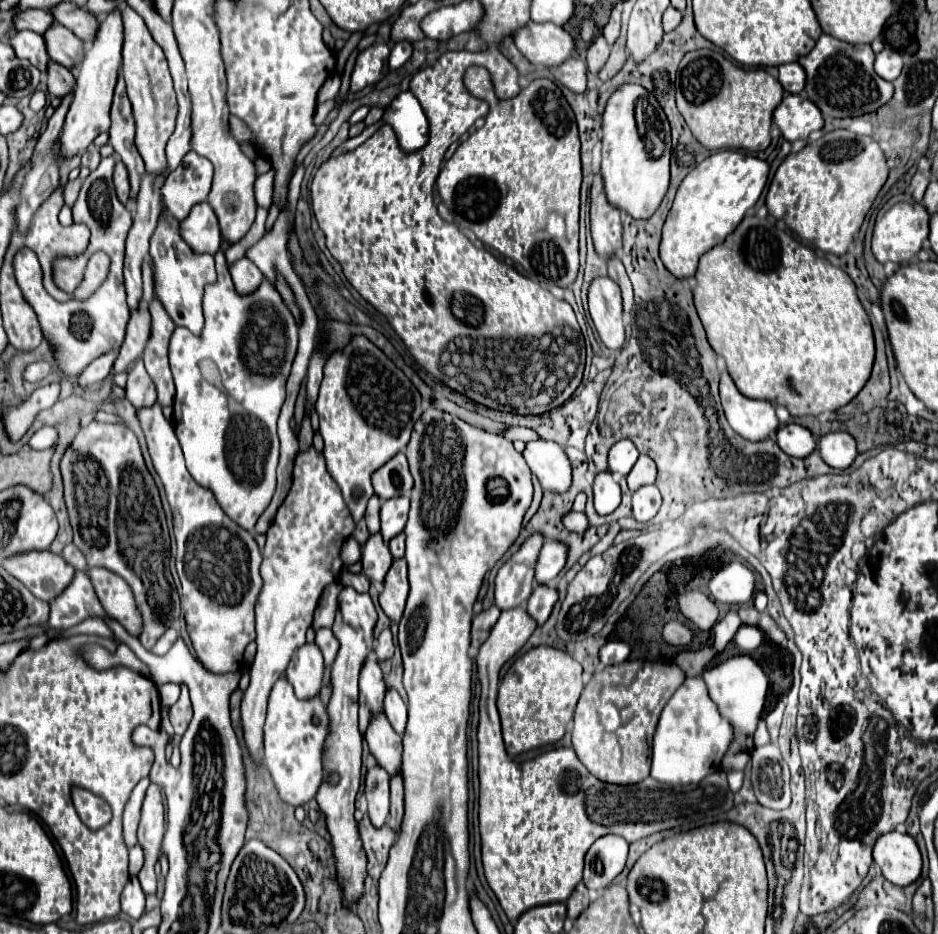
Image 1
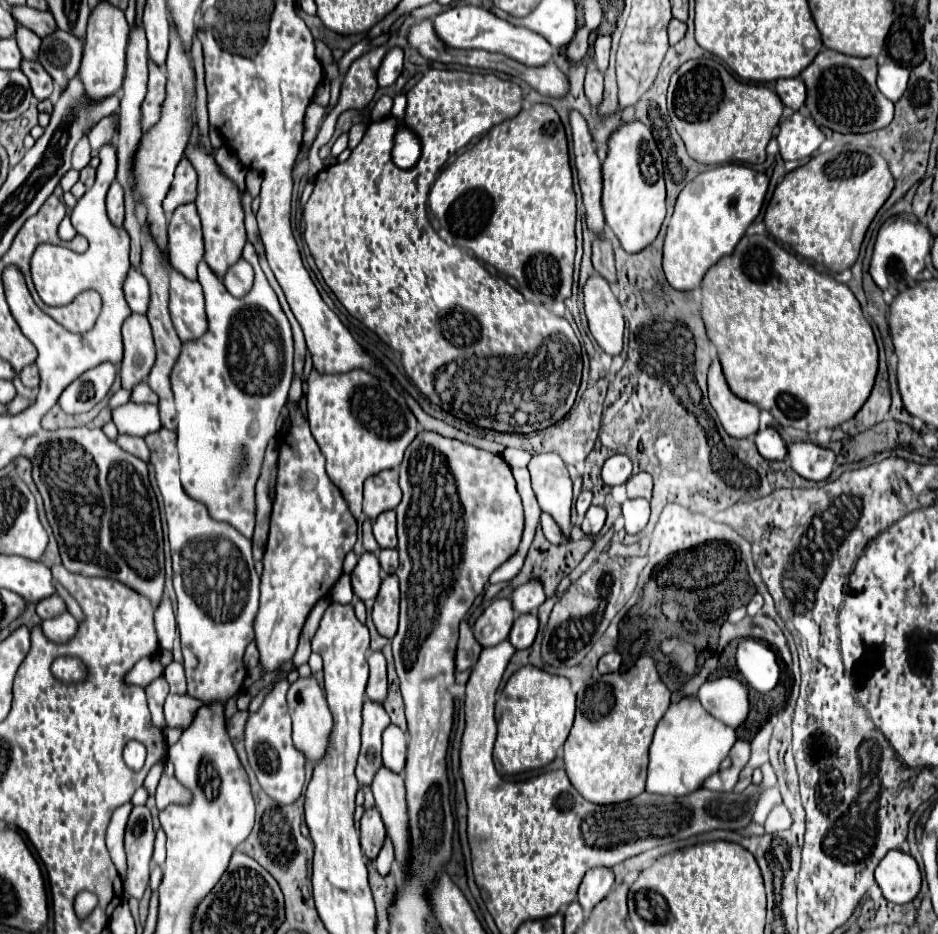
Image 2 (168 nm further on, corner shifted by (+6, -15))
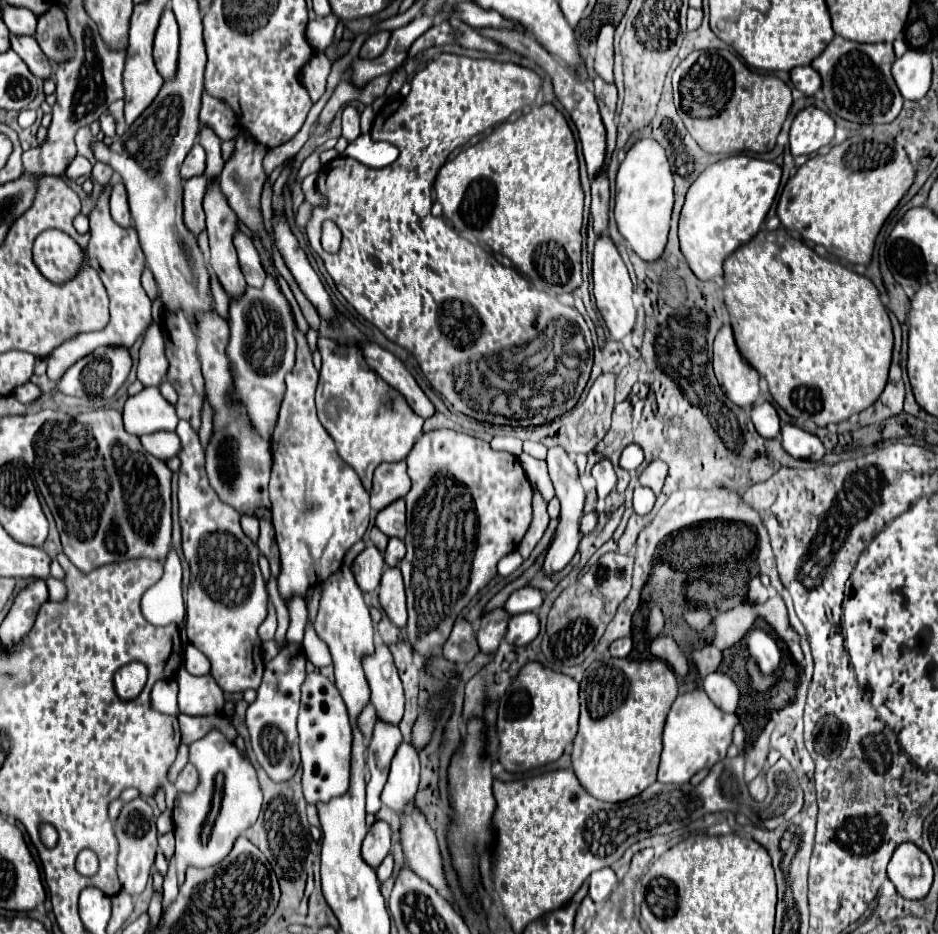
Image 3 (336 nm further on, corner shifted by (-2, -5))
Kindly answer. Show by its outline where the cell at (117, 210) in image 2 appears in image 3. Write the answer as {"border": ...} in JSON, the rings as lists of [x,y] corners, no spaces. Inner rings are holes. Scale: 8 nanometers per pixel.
{"border":[[[119,182],[112,186],[109,206],[111,216],[119,226],[123,226],[123,228],[131,226],[131,212],[127,191],[123,183]]]}

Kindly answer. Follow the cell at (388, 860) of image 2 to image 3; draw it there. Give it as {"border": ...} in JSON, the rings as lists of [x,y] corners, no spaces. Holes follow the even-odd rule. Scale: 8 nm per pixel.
{"border":[[[393,854],[385,856],[385,860],[383,860],[381,866],[377,868],[377,878],[383,882],[383,880],[387,880],[391,874],[393,874]]]}

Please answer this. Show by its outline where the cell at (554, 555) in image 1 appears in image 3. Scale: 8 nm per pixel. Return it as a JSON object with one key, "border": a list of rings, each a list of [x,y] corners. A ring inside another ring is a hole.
{"border":[[[523,586],[509,596],[505,608],[509,610],[509,614],[521,614],[521,612],[537,612],[541,604],[543,604],[543,592],[533,586]]]}

